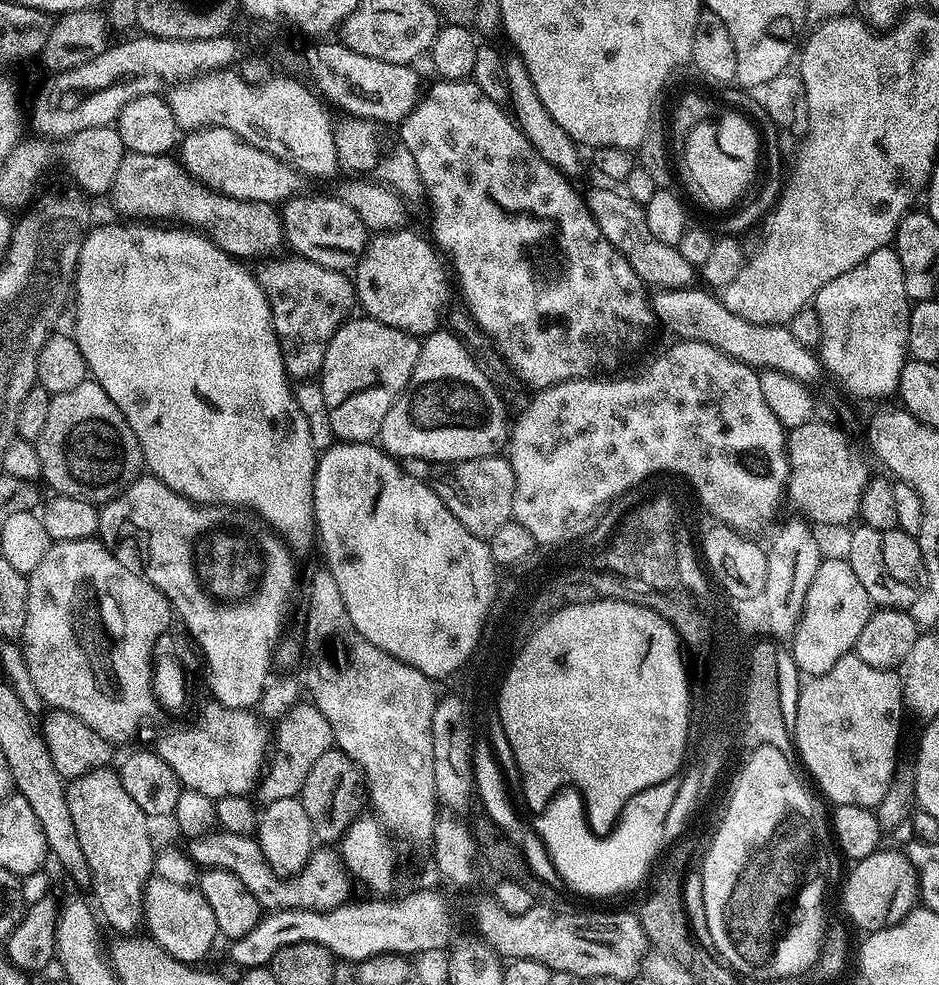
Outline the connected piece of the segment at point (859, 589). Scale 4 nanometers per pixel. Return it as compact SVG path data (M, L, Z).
M821 559L814 579L810 582L810 590L806 590L800 621L790 636L790 653L797 664L797 670L808 678L826 674L826 670L831 670L838 658L849 655L855 649L858 634L862 634L873 611L870 594L866 594L858 574L854 574L847 559Z

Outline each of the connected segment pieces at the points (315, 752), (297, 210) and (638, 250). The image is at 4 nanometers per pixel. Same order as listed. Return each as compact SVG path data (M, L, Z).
M299 702L294 705L275 728L276 736L274 732L270 755L258 781L261 805L278 802L278 798L299 797L306 782L306 774L310 774L314 762L318 762L318 758L322 758L322 754L326 754L334 744L330 722L326 722L326 714L322 714L322 710L318 710L311 702Z
M296 194L283 201L279 209L287 247L292 247L297 257L318 262L318 266L326 266L331 272L347 273L355 269L370 239L369 229L364 227L362 218L343 199L304 195Z
M604 187L608 188L592 188L586 192L586 205L598 230L602 230L606 242L610 242L610 246L614 246L614 250L624 256L634 274L638 274L645 285L657 286L659 289L689 287L694 280L694 265L682 258L676 245L658 242L658 238L650 234L650 226L646 226L644 205L634 202L615 187Z

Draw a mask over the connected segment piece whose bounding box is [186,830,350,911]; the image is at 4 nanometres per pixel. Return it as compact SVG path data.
M213 830L205 836L194 836L187 841L187 855L193 864L201 869L217 868L230 870L254 894L261 906L268 910L306 908L310 911L329 911L349 899L348 884L350 878L337 853L331 847L320 846L313 851L300 875L293 878L281 878L268 865L260 849L259 839L243 836L223 830Z

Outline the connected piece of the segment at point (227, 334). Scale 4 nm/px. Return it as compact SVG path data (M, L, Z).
M120 222L124 224L104 224L101 228L93 227L85 236L82 242L82 250L80 257L76 263L76 279L74 281L74 308L76 304L76 332L74 331L74 339L78 350L82 350L82 358L86 358L86 366L90 373L91 379L102 386L102 390L106 390L106 394L110 394L110 398L114 402L114 406L118 406L118 410L122 410L122 414L126 418L126 422L130 422L130 430L134 430L134 434L138 438L138 442L142 446L142 454L144 455L144 463L147 471L156 479L160 480L166 486L170 486L170 490L174 490L178 494L187 497L188 500L194 500L198 504L227 504L229 506L245 506L252 508L259 515L266 517L284 536L284 538L294 546L296 544L313 543L314 540L314 478L316 477L316 462L318 459L318 450L314 446L314 442L310 442L310 426L306 426L306 418L302 414L302 410L296 401L295 391L290 387L290 377L286 369L284 369L284 351L280 348L280 339L276 337L276 332L272 328L272 311L268 305L268 298L264 293L264 287L260 284L257 273L251 272L249 265L245 261L231 256L229 252L222 249L204 232L197 230L192 226L176 226L178 228L166 227L160 222Z

